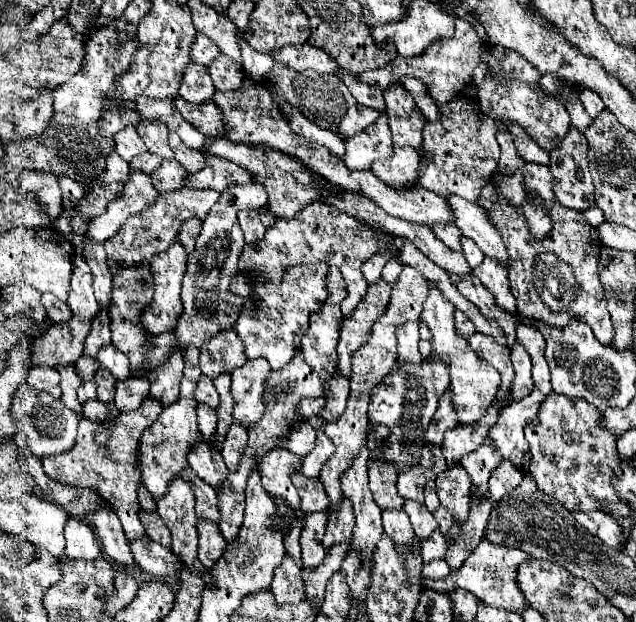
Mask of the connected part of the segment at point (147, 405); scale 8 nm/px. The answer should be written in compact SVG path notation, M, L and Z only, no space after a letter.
M148 397L140 405L140 409L136 409L132 413L120 413L116 417L116 421L112 421L110 431L108 431L108 441L104 445L96 445L96 441L94 441L96 429L100 429L100 425L96 425L96 421L88 421L86 417L82 417L80 427L78 427L76 445L68 453L48 455L42 459L44 471L52 479L56 479L60 483L88 487L88 489L94 489L96 493L100 493L110 503L110 507L118 513L124 533L130 541L144 535L144 527L138 519L138 505L136 505L138 487L142 485L142 477L140 477L140 469L138 469L138 439L140 439L142 431L158 419L160 413L162 413L162 405L156 399Z

